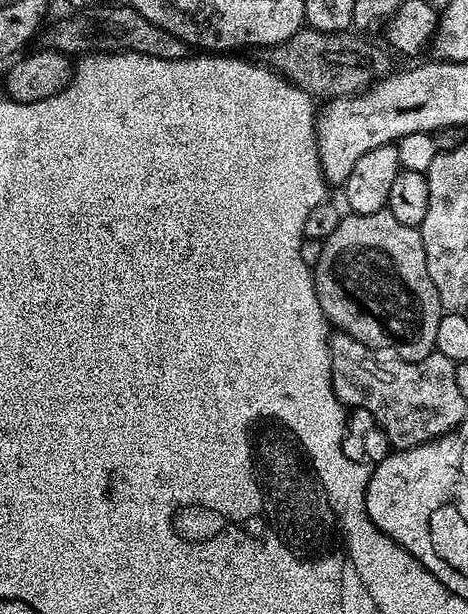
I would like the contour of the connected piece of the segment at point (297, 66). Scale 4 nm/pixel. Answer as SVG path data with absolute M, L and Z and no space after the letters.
M301 28L294 36L271 47L271 69L287 78L293 86L311 94L313 99L349 98L367 90L373 82L379 82L390 70L370 43L355 36L360 37L352 32L327 34L321 30Z

